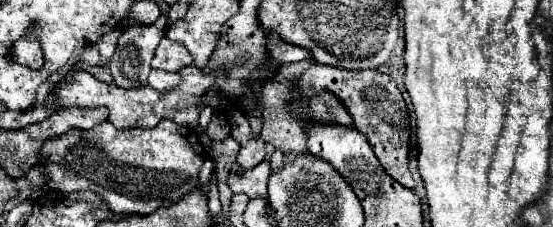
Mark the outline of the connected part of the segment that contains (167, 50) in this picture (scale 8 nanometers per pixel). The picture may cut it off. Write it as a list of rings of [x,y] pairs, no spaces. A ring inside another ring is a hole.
[[[164,37],[156,49],[156,55],[152,59],[152,67],[154,69],[162,69],[162,71],[178,71],[186,65],[192,65],[194,59],[188,53],[188,49],[178,43],[178,41],[170,41],[168,37]]]

